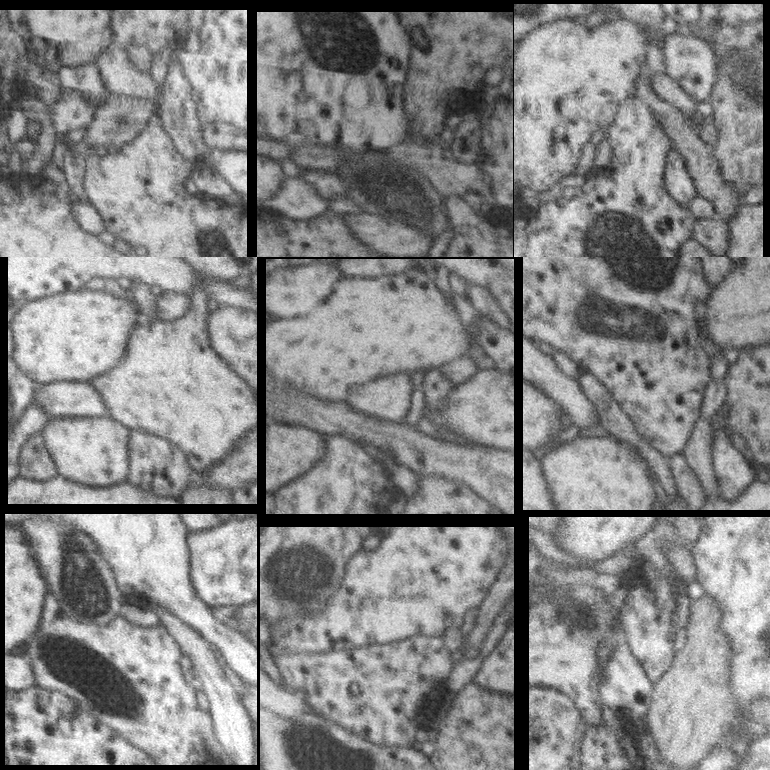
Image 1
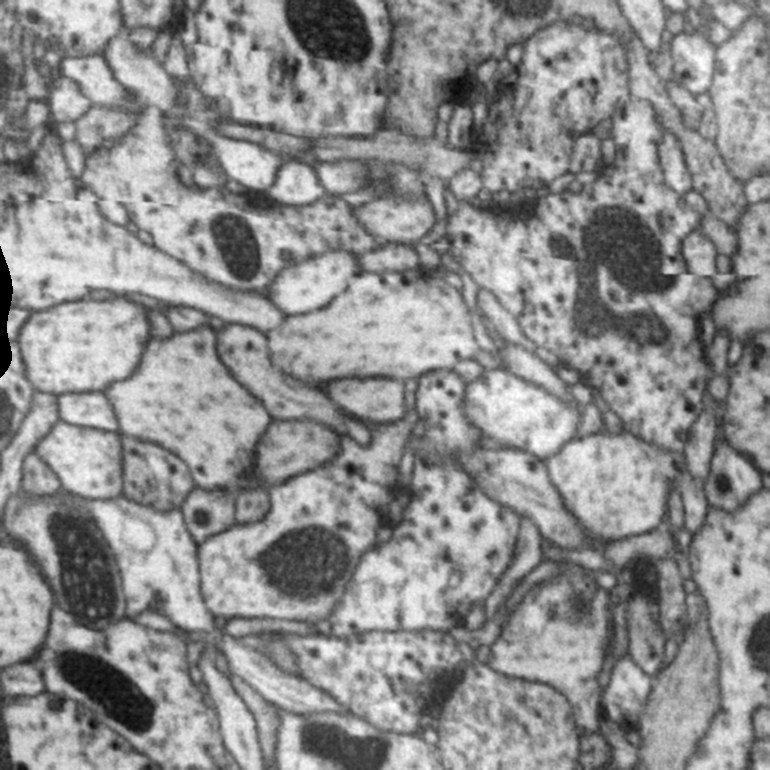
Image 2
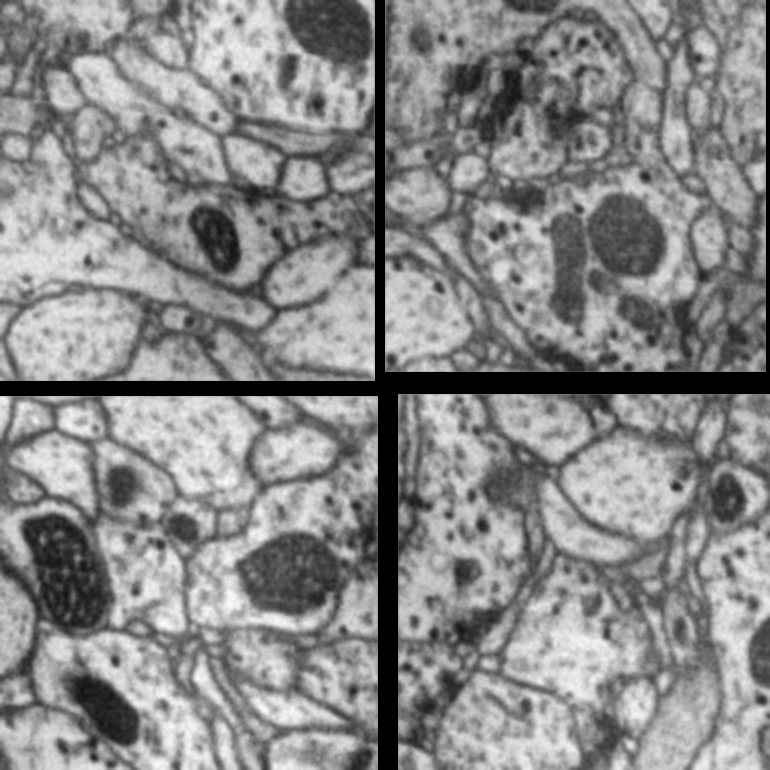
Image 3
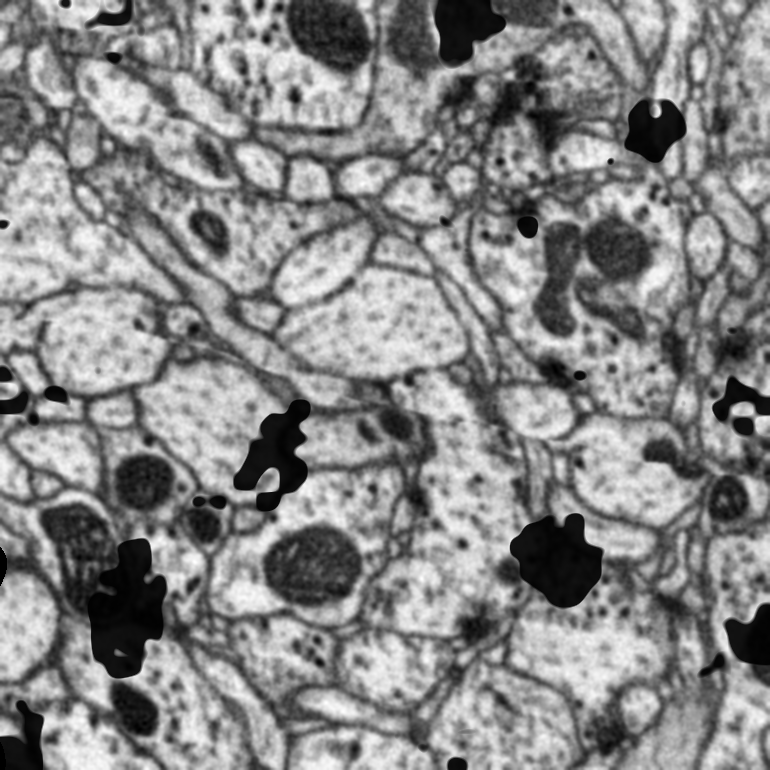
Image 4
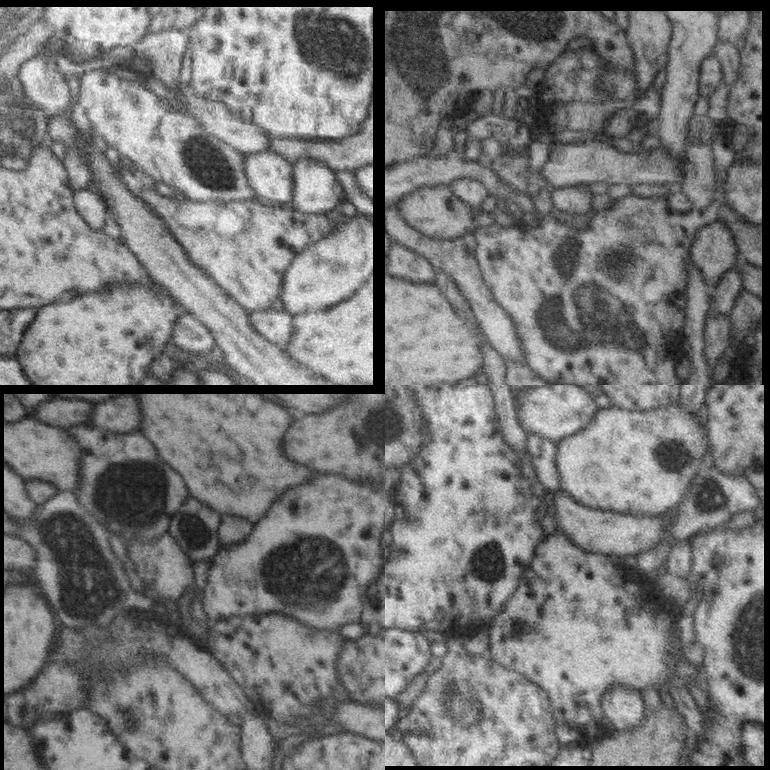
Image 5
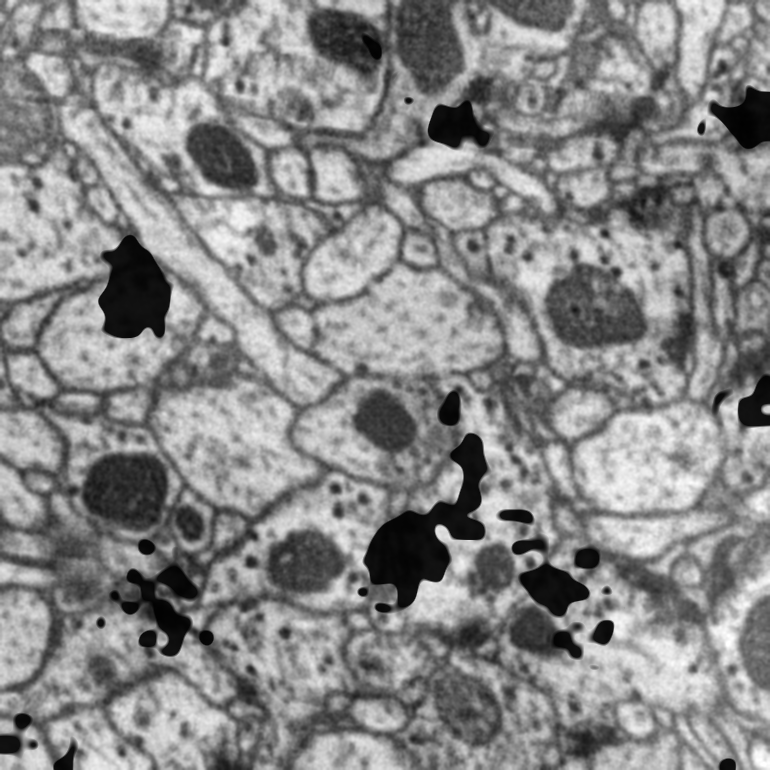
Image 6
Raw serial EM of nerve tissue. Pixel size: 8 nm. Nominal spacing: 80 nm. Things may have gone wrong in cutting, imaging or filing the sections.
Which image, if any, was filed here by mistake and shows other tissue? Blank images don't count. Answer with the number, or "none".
none

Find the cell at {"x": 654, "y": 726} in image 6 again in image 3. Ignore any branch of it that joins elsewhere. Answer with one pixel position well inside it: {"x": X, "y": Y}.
{"x": 636, "y": 707}

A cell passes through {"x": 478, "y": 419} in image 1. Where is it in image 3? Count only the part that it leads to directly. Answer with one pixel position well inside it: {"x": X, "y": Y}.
{"x": 552, "y": 427}

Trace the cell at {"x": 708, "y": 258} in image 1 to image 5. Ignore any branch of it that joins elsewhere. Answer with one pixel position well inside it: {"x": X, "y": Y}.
{"x": 714, "y": 251}

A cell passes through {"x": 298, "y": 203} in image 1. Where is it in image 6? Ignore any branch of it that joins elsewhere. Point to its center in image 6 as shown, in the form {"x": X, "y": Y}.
{"x": 337, "y": 180}

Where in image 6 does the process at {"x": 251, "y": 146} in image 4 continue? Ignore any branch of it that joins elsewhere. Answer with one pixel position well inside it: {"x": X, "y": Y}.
{"x": 290, "y": 171}

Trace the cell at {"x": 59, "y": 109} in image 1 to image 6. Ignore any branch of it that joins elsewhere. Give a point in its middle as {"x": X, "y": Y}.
{"x": 53, "y": 71}

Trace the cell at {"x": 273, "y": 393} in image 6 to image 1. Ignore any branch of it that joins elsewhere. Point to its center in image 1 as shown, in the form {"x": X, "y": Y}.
{"x": 174, "y": 384}

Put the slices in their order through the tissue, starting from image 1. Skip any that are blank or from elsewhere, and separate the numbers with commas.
1, 2, 3, 4, 5, 6

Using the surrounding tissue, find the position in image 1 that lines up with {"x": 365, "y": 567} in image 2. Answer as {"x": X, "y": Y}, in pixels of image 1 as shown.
{"x": 359, "y": 579}

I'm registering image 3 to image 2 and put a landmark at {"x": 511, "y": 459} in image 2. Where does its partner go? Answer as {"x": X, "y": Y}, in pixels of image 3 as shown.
{"x": 515, "y": 467}

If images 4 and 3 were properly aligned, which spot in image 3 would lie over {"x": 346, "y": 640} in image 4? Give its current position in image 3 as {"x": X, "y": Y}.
{"x": 326, "y": 647}

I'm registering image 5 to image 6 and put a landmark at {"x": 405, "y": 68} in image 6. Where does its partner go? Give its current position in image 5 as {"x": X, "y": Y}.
{"x": 397, "y": 79}

